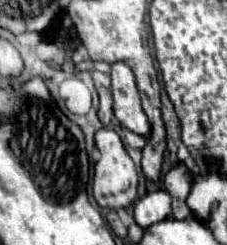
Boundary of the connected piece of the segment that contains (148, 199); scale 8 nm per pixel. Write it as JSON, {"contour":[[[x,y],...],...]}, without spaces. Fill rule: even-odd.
{"contour":[[[162,189],[144,195],[134,207],[134,219],[142,229],[166,219],[168,215],[170,215],[170,195],[166,195],[166,191]]]}

